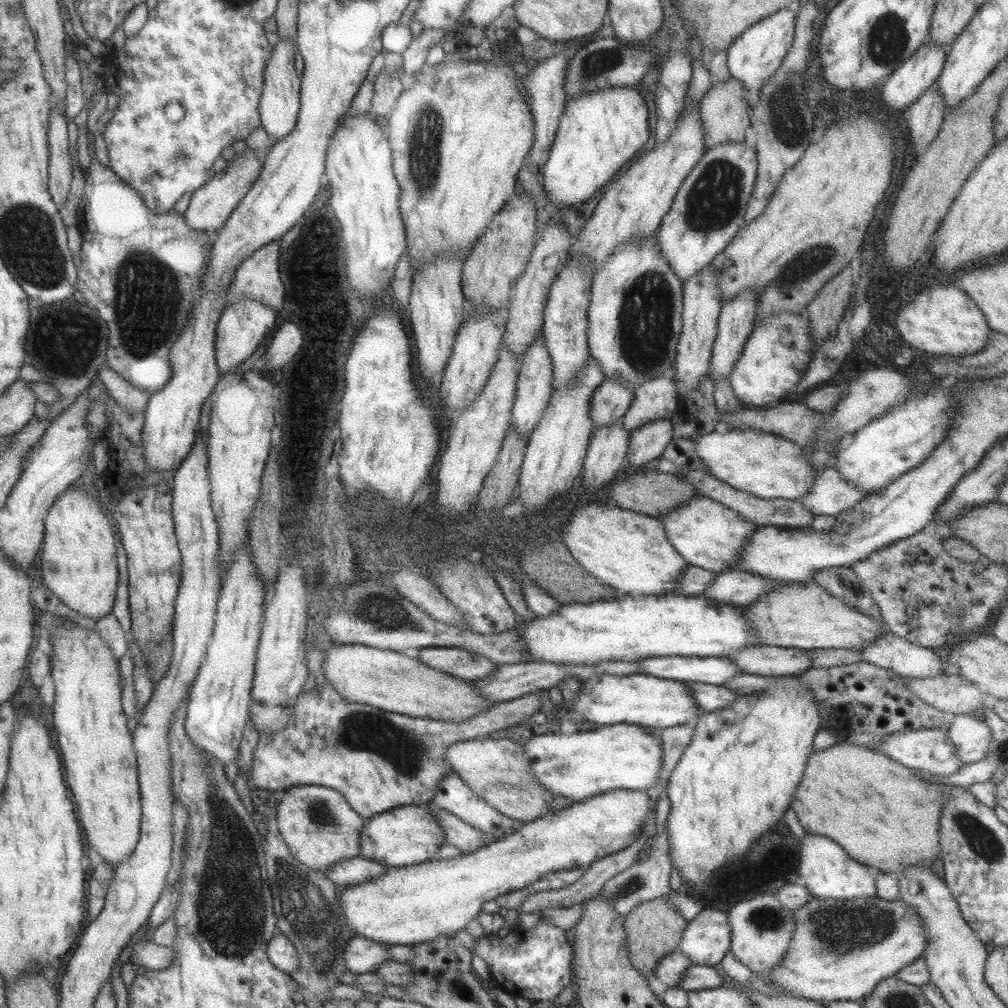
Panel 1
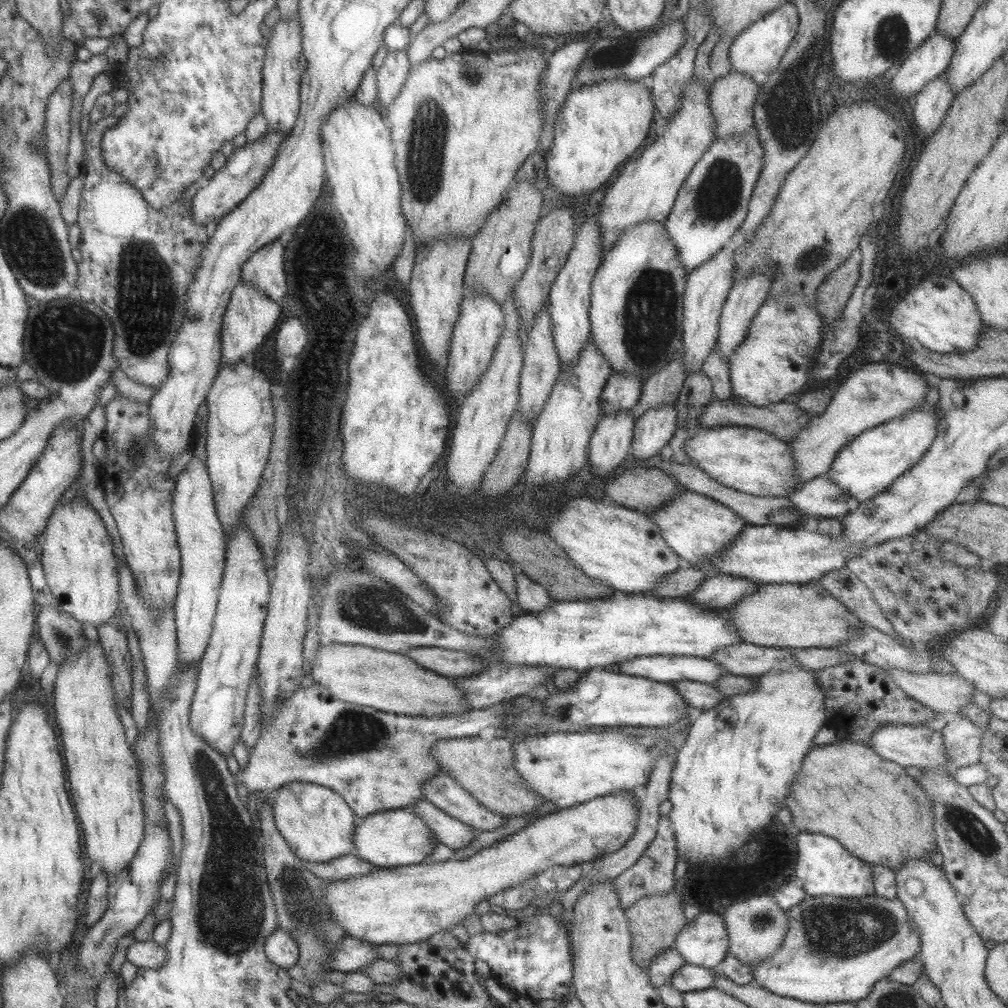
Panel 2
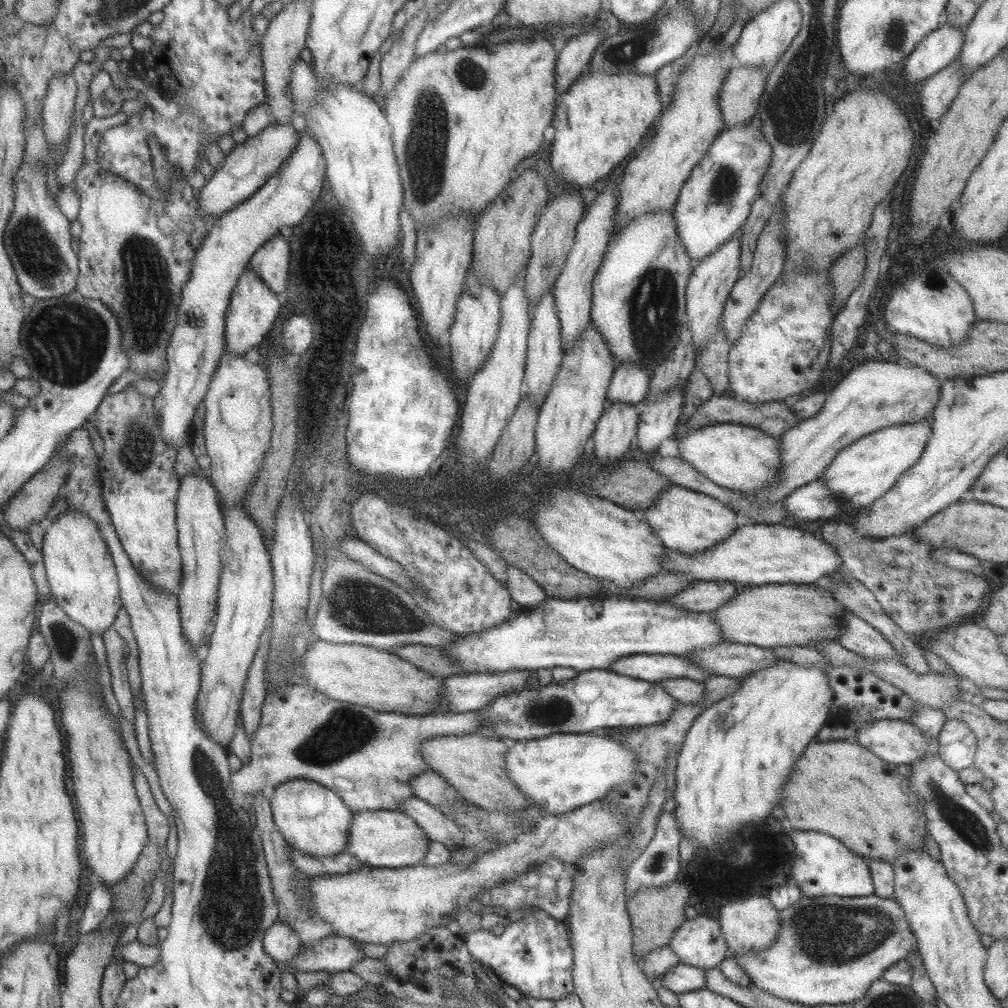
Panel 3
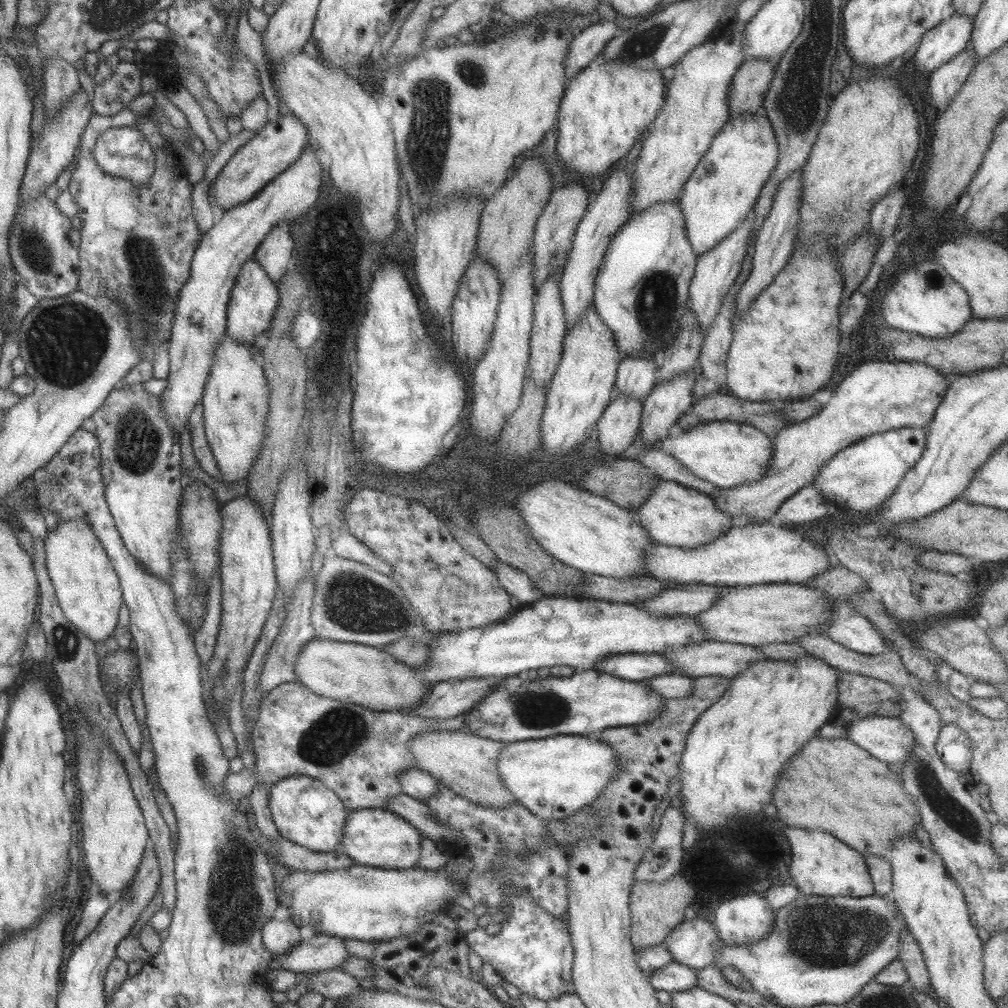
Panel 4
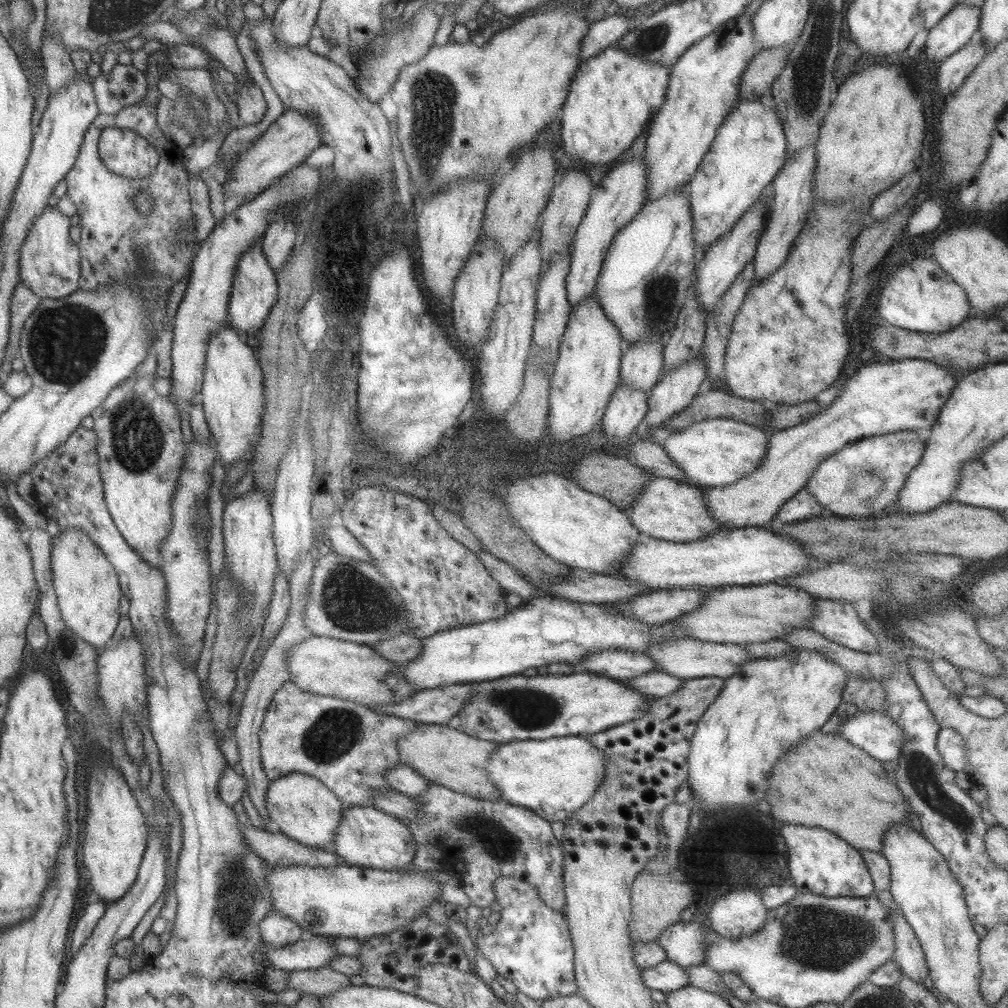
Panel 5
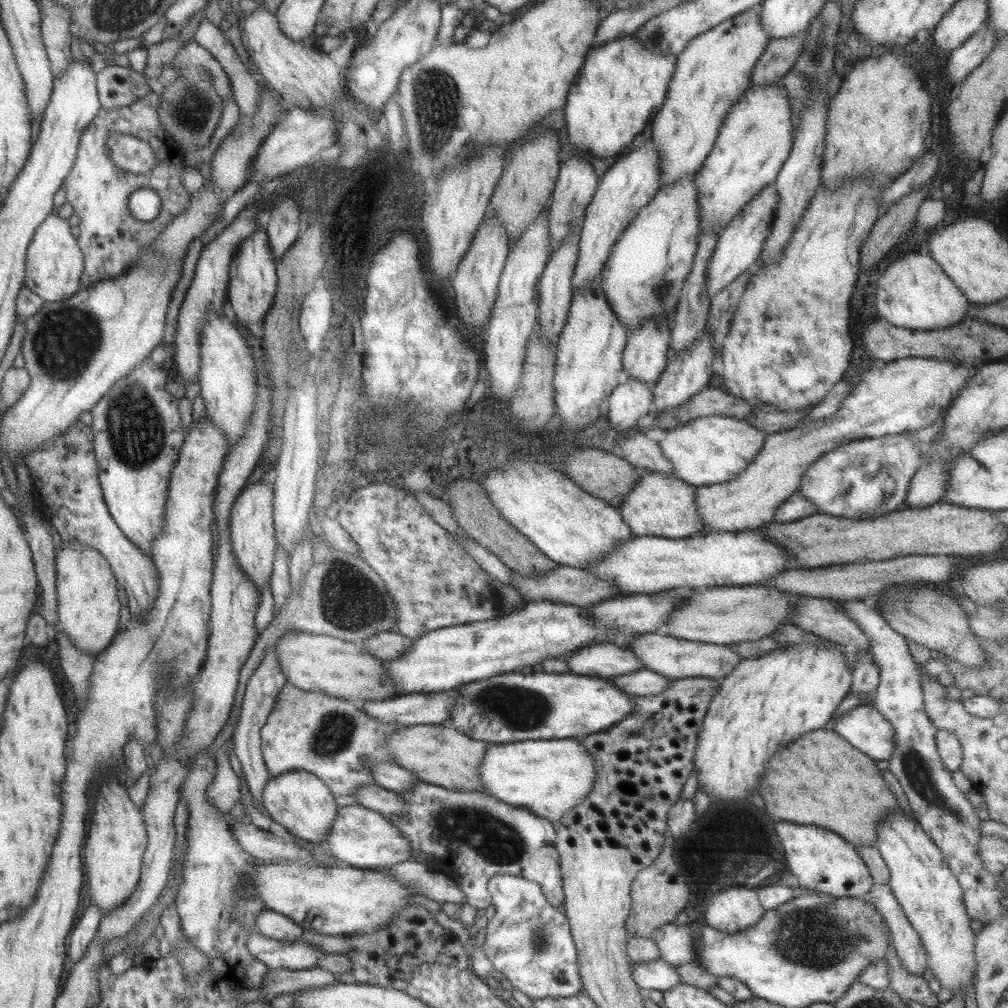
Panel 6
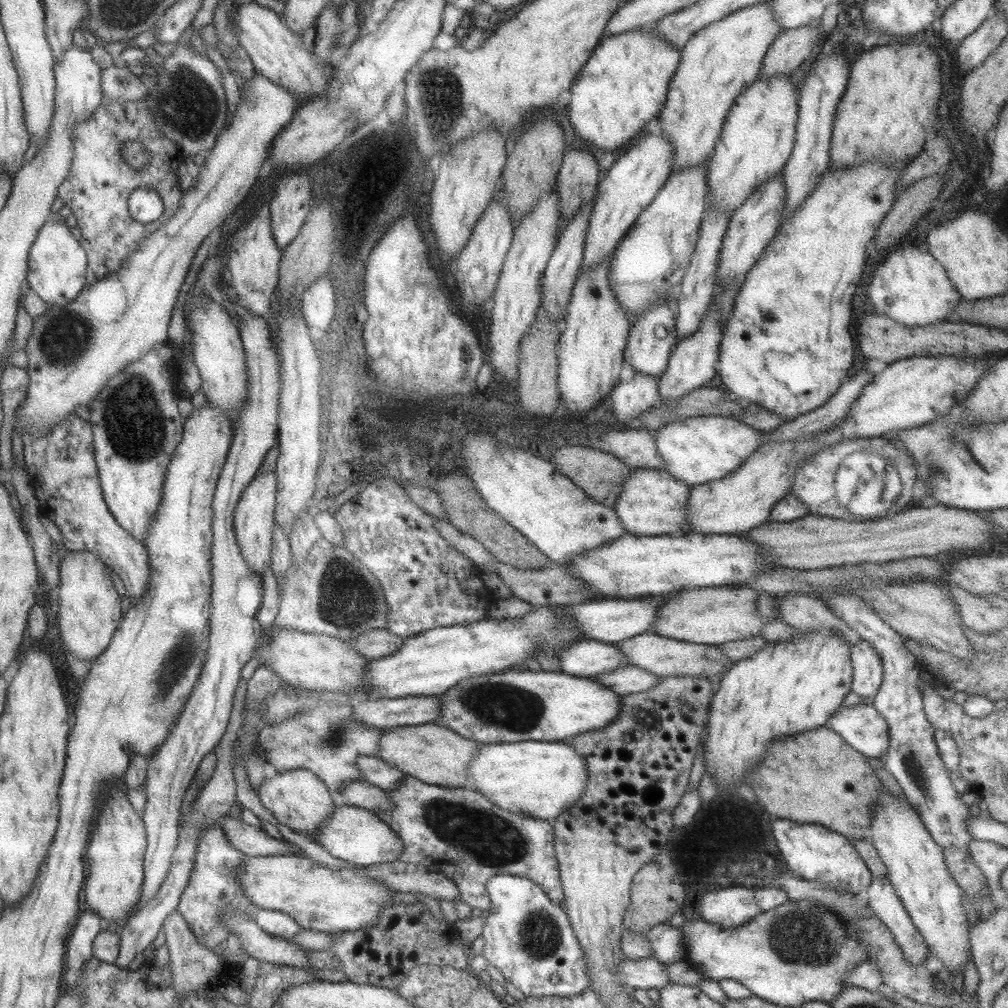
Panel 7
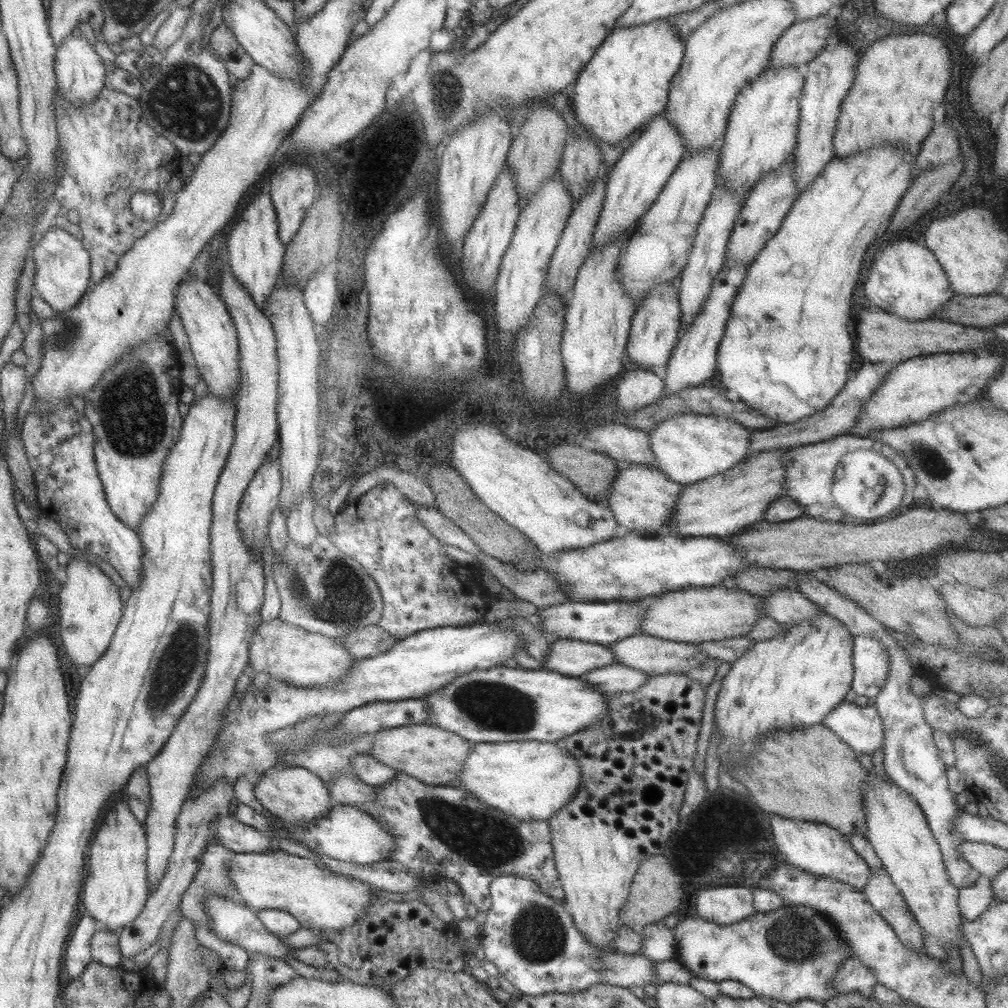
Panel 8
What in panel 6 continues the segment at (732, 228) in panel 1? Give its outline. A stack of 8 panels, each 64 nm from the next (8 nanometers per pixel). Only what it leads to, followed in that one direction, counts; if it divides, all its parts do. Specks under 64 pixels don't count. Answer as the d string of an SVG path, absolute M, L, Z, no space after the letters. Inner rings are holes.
M780 84L748 88L724 116L718 135L694 176L699 229L719 233L768 184L771 185L792 147L793 128Z

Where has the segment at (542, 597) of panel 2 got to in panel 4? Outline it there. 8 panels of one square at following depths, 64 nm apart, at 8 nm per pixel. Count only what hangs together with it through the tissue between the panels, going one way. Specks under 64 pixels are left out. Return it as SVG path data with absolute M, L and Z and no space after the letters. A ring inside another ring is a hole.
M498 560L491 570L496 574L496 579L505 589L505 592L510 597L515 598L521 606L534 603L544 596L524 572L518 568L513 568L509 563Z

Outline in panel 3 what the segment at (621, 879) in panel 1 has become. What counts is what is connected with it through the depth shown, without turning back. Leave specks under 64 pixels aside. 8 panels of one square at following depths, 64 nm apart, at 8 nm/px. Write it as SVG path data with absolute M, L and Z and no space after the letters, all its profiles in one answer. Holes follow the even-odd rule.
M662 811L656 820L656 827L651 841L645 850L637 856L624 872L624 897L626 901L632 898L640 888L663 888L666 884L676 880L679 869L678 847L681 836L676 827L672 812Z

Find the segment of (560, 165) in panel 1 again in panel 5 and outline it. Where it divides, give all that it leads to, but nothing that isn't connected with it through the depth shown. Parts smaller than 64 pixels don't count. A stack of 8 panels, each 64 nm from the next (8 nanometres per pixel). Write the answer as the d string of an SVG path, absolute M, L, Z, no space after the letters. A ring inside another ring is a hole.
M616 46L578 63L561 107L561 150L581 166L601 166L627 150L666 97L670 66L644 62Z

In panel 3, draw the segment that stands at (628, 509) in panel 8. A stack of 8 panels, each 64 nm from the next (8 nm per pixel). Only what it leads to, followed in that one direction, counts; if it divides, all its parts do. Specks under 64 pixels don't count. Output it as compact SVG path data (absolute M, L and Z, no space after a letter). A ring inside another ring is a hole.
M670 483L654 503L642 511L642 518L651 525L665 548L693 556L713 548L718 542L731 536L737 528L734 514L729 507L710 496Z

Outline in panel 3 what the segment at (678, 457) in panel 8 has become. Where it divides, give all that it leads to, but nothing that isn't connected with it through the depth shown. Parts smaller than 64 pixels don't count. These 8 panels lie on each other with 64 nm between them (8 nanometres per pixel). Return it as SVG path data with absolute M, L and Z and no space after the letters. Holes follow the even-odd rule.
M717 423L692 429L684 438L677 439L677 448L679 458L711 482L739 492L771 486L782 468L778 438L742 424Z

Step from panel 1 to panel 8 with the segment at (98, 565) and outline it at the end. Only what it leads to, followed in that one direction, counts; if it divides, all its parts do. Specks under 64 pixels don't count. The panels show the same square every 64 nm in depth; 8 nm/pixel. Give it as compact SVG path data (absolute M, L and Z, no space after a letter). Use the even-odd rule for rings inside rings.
M68 557L65 574L65 582L58 594L59 636L70 661L85 670L105 652L112 641L124 607L118 588L96 563L90 563L83 557Z

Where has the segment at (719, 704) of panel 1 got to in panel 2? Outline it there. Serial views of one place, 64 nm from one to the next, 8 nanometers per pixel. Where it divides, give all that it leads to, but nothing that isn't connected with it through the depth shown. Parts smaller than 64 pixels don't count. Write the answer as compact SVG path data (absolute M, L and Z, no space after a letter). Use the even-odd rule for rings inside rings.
M678 680L677 682L669 682L676 688L676 691L683 697L685 704L692 710L697 712L709 710L717 707L719 703L723 703L724 696L710 684L702 682L693 682L692 680Z

